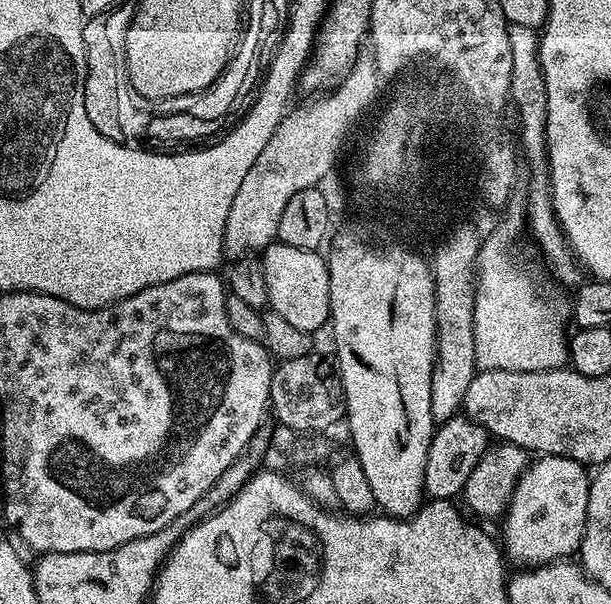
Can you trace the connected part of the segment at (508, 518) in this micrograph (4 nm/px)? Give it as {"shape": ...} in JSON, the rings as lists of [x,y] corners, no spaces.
{"shape":[[[544,454],[527,465],[512,492],[501,523],[500,545],[505,557],[515,562],[515,567],[548,566],[551,562],[561,562],[581,551],[588,516],[590,480],[587,467],[566,456]]]}

